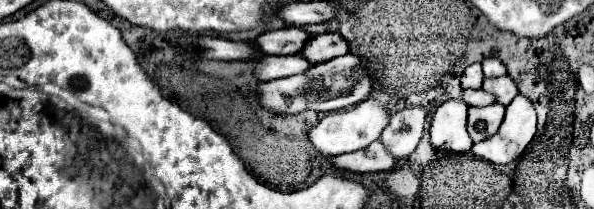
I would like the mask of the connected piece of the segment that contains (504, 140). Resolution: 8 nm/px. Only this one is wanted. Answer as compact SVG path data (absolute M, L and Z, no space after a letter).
M517 95L507 105L505 119L503 119L499 131L495 135L475 143L471 151L477 157L481 157L489 163L495 163L495 165L513 163L515 159L521 157L525 147L535 137L535 125L537 125L537 117L535 117L533 103L527 97Z

